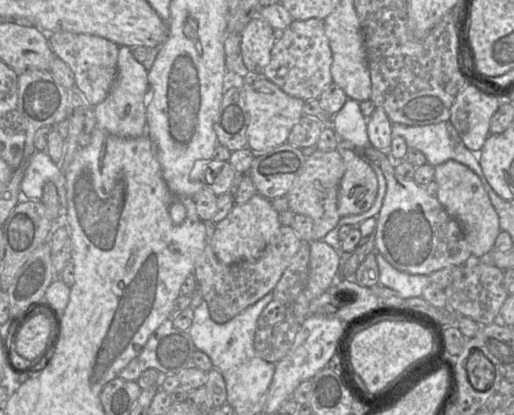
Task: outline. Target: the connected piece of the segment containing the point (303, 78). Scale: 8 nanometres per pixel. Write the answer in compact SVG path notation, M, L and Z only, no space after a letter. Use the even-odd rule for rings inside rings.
M319 18L293 20L288 27L278 32L271 50L270 62L260 73L286 94L308 101L318 99L323 90L333 82L332 61L333 56L329 39L325 34L324 20Z

